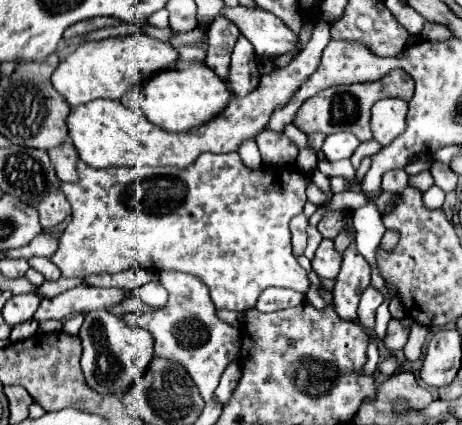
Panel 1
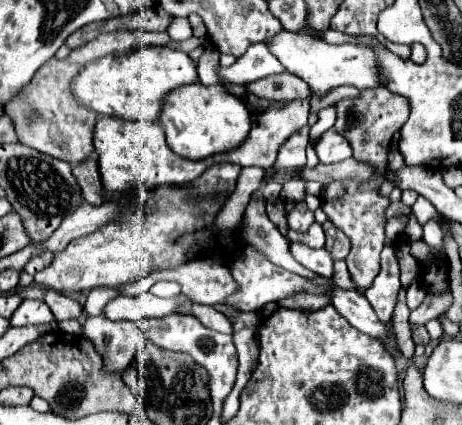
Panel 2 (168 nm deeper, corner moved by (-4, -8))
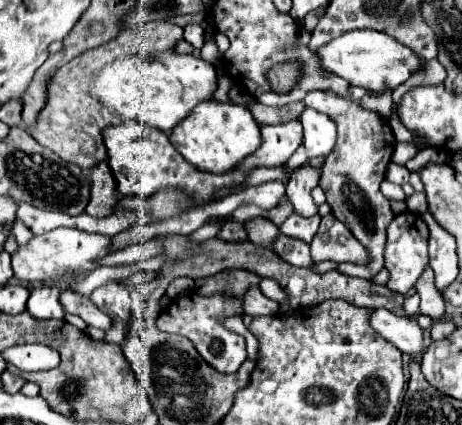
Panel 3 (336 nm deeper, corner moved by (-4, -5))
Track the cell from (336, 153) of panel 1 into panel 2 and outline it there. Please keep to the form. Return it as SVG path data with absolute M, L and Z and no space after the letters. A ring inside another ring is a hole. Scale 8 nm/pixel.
M336 128L326 130L314 142L314 150L322 164L334 164L334 162L340 162L340 160L346 160L352 156L352 148L350 148L348 140L342 134L338 134Z

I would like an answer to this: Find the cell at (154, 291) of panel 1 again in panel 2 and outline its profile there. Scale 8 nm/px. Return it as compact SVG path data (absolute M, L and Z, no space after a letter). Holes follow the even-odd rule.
M158 282L150 288L150 292L154 296L160 296L160 298L172 298L172 296L180 294L180 284L176 284L176 282Z

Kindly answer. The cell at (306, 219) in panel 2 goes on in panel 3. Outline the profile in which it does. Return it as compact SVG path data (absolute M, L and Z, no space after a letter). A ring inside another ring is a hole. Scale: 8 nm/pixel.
M302 165L292 173L292 179L286 185L286 195L294 205L294 211L302 217L310 217L318 213L318 205L312 201L310 191L318 185L320 171L312 165Z

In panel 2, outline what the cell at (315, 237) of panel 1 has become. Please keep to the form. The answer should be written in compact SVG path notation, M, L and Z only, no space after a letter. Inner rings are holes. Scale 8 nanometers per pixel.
M314 222L306 232L296 232L292 228L288 228L288 234L286 234L292 242L302 242L310 248L324 248L324 232L322 232L322 226L318 222Z

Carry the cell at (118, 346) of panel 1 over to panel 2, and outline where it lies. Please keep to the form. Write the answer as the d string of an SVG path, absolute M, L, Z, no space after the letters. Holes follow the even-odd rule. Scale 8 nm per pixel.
M104 314L86 318L84 336L96 344L96 350L104 356L104 364L110 372L122 372L132 364L132 356L146 344L144 332L130 320L108 320Z

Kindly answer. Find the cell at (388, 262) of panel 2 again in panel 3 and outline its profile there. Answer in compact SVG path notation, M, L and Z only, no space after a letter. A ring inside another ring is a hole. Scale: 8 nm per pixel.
M414 213L396 215L392 223L388 225L388 241L384 249L384 267L390 271L390 279L386 283L388 289L392 289L394 293L406 293L416 283L416 279L420 277L426 265L428 265L428 227L426 223Z

